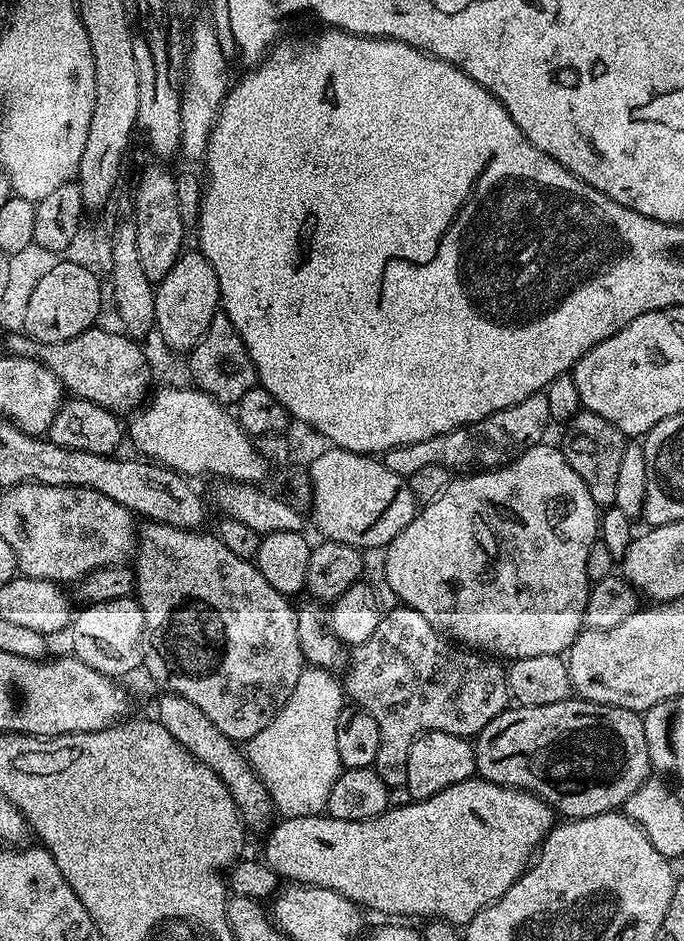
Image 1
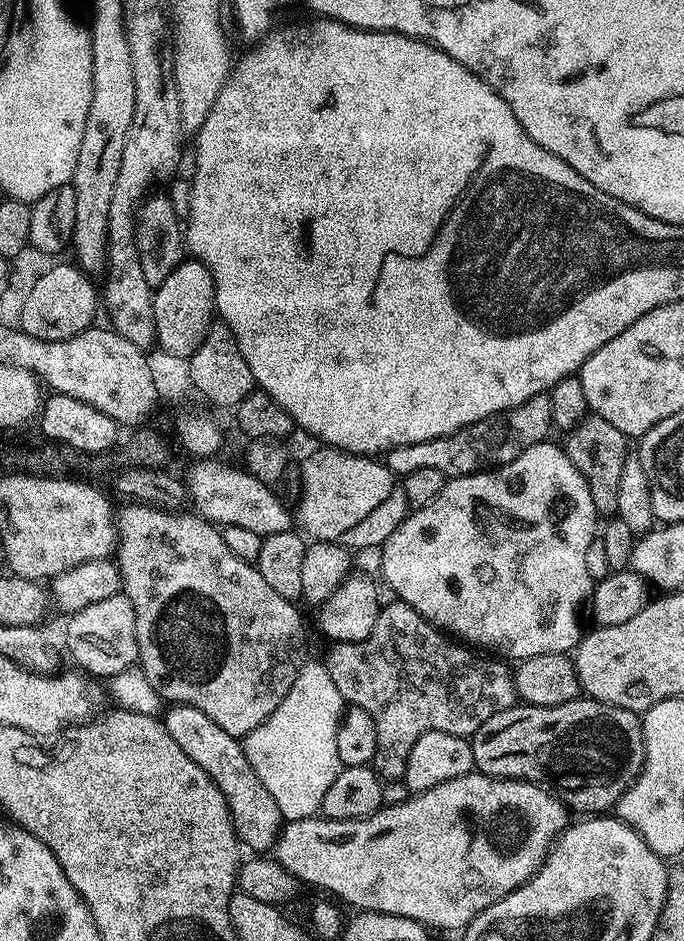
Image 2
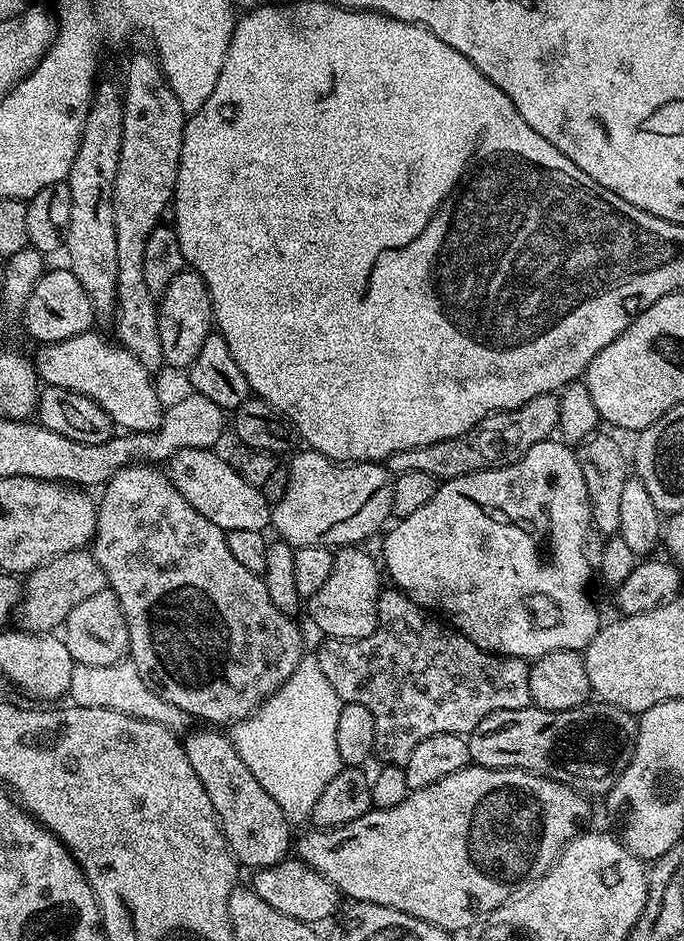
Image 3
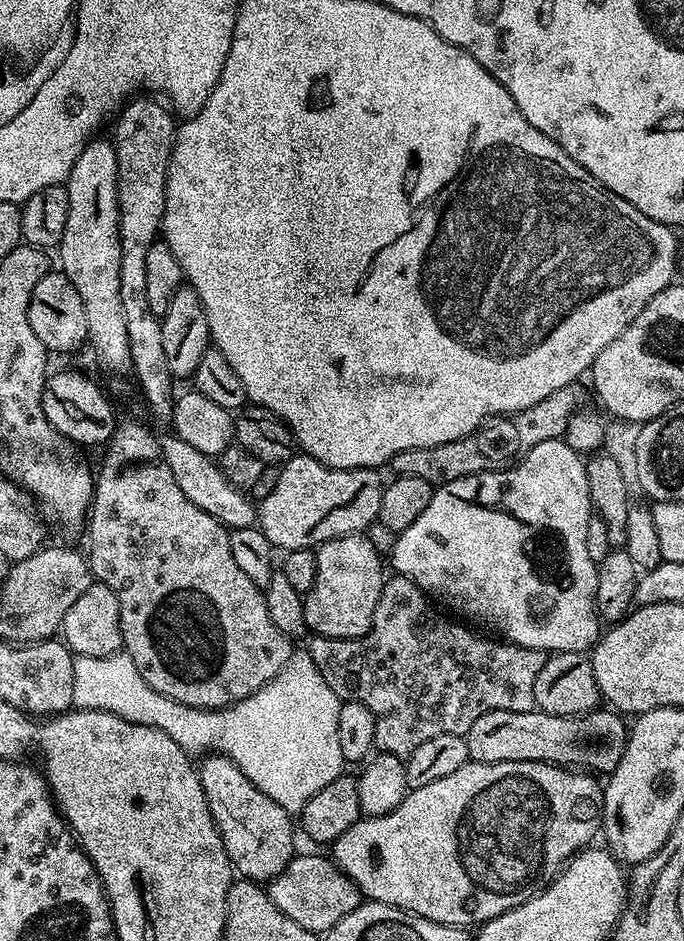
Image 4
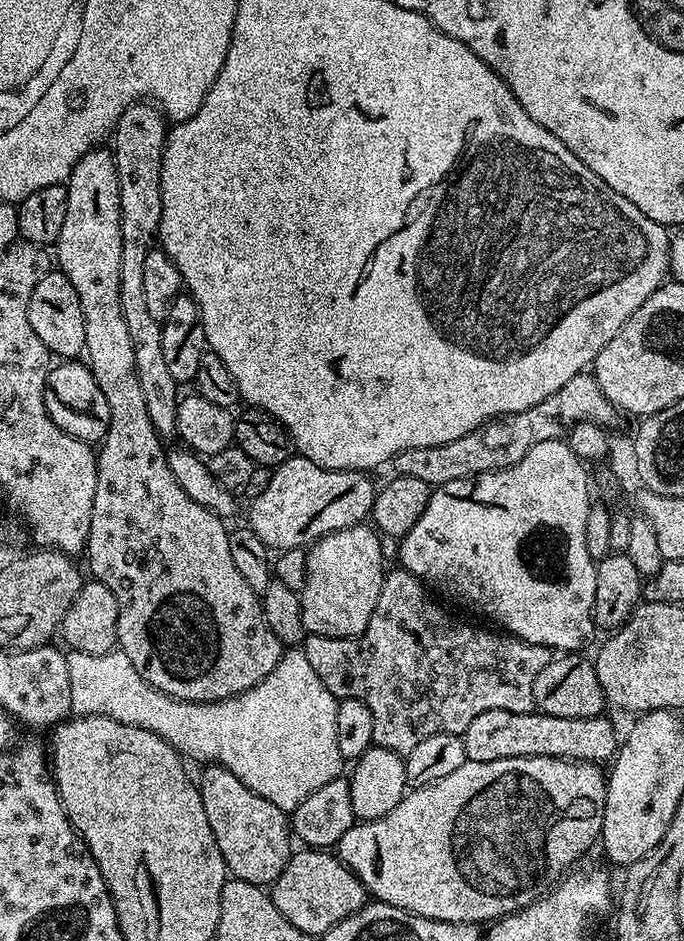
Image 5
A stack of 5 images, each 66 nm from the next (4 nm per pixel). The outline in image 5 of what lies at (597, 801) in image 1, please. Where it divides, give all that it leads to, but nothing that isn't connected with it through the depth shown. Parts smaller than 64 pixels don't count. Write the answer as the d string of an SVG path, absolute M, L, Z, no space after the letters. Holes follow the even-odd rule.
M486 710L486 714L478 714L478 718L470 722L468 729L462 733L462 739L468 759L474 762L494 762L523 756L557 756L563 760L608 762L618 751L618 736L616 740L616 728L606 717L601 714L590 718L554 718L539 710Z

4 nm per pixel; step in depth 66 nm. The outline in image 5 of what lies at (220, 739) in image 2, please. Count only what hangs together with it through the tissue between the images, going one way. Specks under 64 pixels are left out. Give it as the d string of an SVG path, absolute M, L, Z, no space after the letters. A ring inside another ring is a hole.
M208 766L198 776L202 806L206 806L206 822L214 830L218 850L226 862L229 873L237 880L251 884L271 886L276 883L288 860L294 855L294 837L290 831L289 817L274 802L266 802L257 792L252 792L229 768Z

